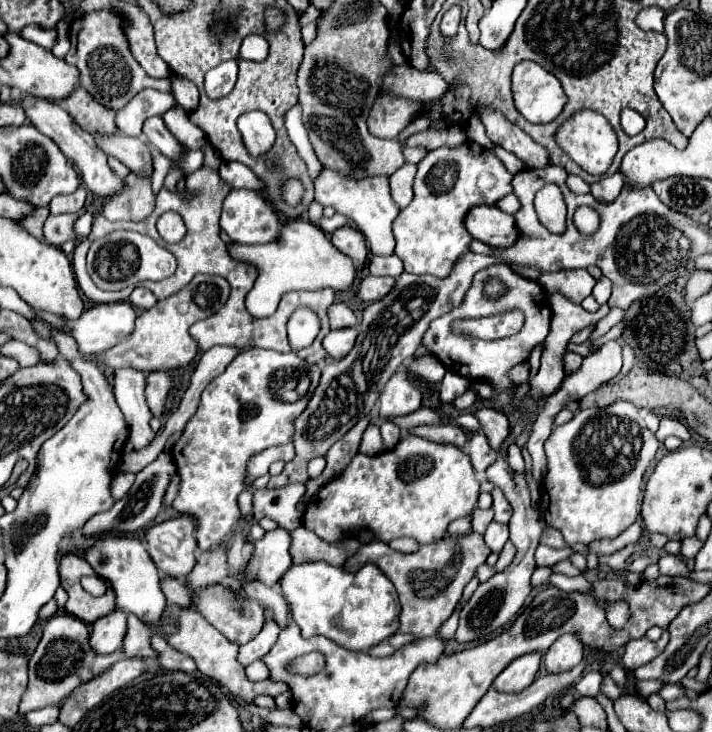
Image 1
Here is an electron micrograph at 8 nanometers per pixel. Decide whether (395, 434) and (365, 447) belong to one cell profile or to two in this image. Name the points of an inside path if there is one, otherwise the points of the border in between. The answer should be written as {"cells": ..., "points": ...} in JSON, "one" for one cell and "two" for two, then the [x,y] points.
{"cells":"two","points":[[382,419],[383,423],[381,423],[381,437],[383,438],[383,443],[386,450]]}

